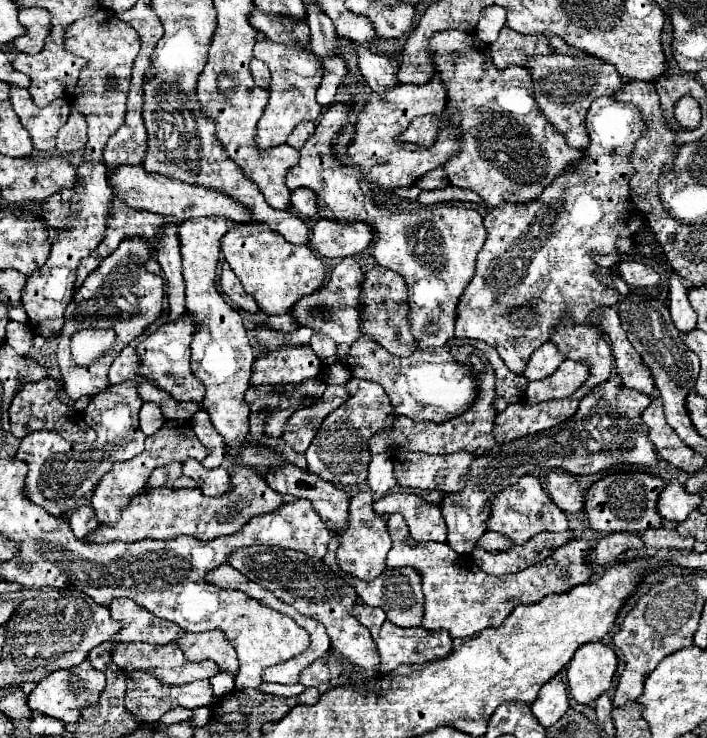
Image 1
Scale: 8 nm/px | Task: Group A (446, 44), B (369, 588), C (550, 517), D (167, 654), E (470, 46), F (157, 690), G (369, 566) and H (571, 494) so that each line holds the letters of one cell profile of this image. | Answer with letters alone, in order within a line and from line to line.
A E
B
C
D
F
G
H

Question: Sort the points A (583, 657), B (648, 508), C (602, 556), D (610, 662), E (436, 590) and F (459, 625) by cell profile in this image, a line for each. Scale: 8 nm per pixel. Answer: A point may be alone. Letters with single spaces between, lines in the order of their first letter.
A D
B
C
E F

